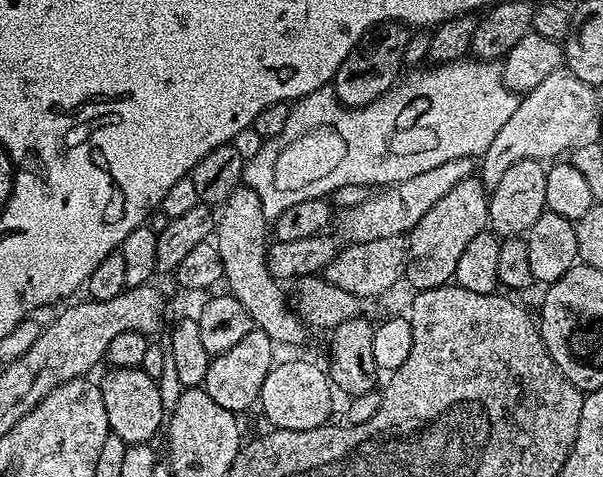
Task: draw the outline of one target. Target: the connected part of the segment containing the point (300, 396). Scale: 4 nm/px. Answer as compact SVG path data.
M286 360L273 365L263 381L259 405L273 429L306 431L325 425L331 418L332 394L329 379L323 369L308 360Z

